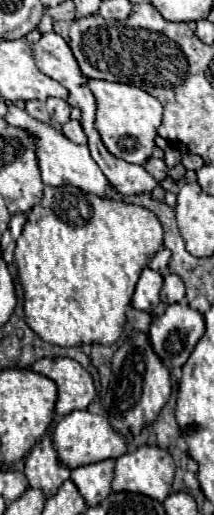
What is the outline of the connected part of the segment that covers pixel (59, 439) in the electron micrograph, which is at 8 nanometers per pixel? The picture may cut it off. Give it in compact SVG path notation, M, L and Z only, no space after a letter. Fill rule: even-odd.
M75 411L75 413L69 413L67 417L63 417L55 425L51 439L53 439L53 447L57 451L59 463L65 465L67 469L77 469L77 467L91 465L91 463L105 461L105 459L117 459L127 451L125 439L119 437L111 429L109 421L103 415L93 415L89 411Z

